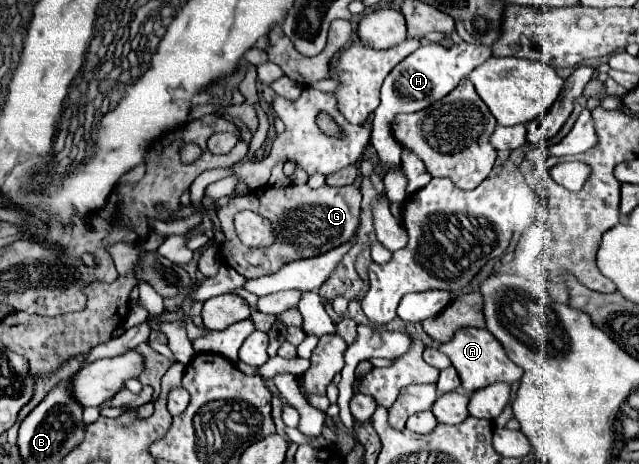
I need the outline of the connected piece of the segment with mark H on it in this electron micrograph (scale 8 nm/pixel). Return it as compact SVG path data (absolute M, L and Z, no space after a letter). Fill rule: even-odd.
M427 43L413 51L407 59L403 59L395 69L387 75L381 87L381 105L375 109L373 117L373 135L371 135L371 145L377 149L379 155L379 169L381 173L389 173L401 165L401 147L399 145L389 145L391 131L389 123L393 121L393 115L397 113L413 113L429 107L437 99L445 97L451 93L461 79L469 77L469 73L485 63L491 57L491 47L485 45L473 45L473 43L459 43L451 47L443 47L439 43Z

